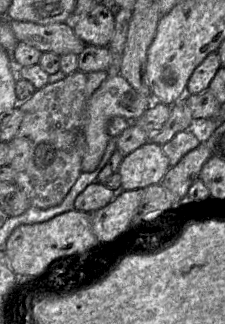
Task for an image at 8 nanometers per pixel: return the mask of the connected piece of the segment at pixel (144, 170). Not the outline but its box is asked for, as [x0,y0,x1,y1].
[118,141,170,191]

